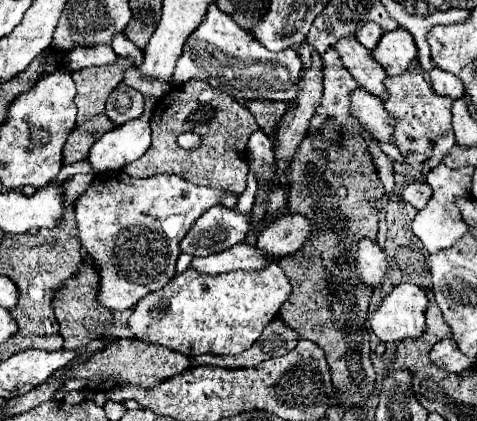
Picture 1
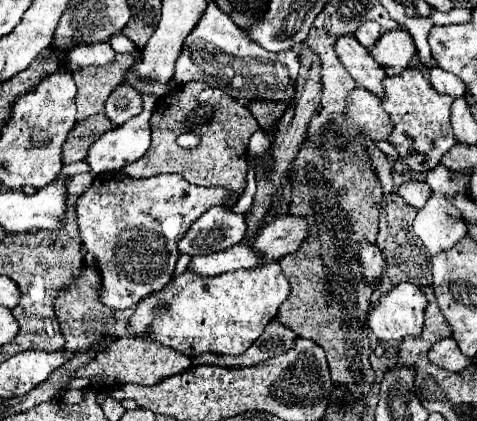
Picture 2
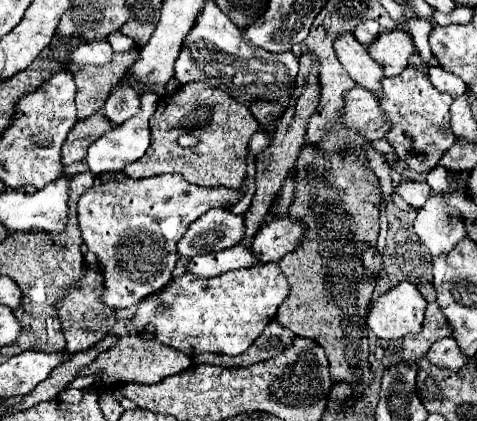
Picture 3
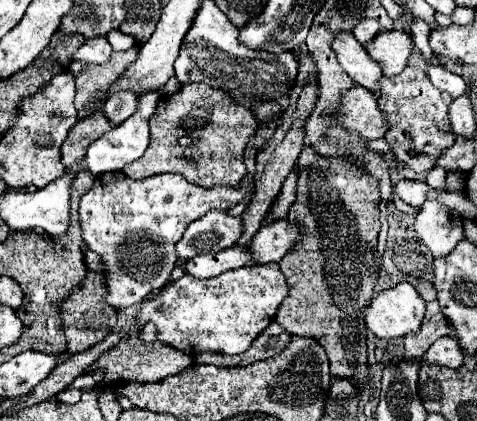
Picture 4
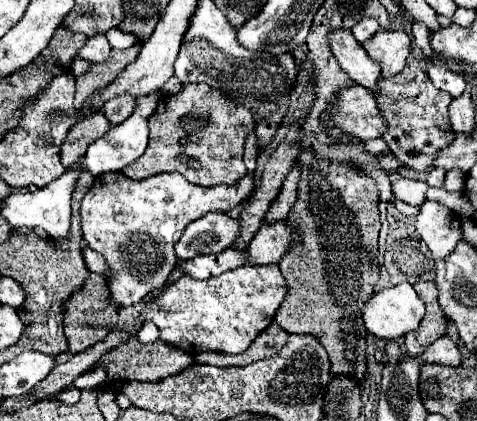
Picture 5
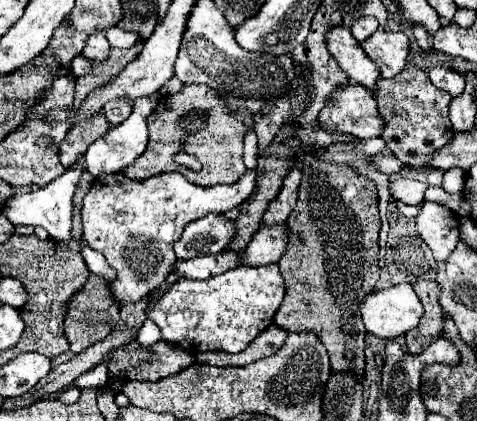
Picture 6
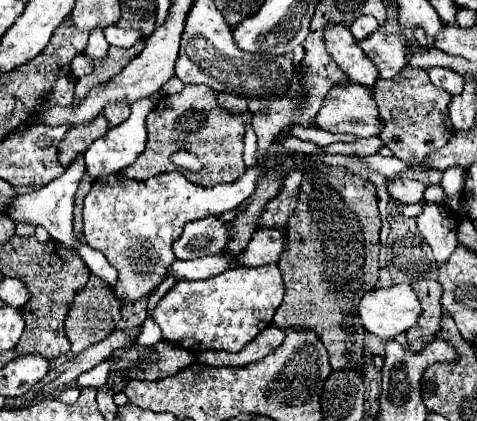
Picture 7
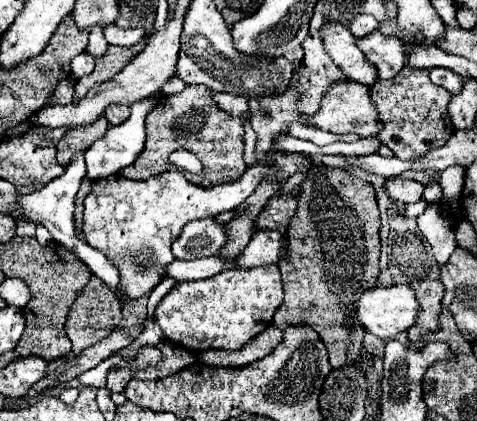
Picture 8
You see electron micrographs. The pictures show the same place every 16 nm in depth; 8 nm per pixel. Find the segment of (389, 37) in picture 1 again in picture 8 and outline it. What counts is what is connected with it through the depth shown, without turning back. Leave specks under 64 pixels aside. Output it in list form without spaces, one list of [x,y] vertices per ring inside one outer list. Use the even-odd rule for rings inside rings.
[[[370,32],[368,36],[356,40],[356,46],[376,66],[380,80],[394,78],[400,72],[400,68],[406,64],[404,44],[396,36],[384,36],[380,32]]]

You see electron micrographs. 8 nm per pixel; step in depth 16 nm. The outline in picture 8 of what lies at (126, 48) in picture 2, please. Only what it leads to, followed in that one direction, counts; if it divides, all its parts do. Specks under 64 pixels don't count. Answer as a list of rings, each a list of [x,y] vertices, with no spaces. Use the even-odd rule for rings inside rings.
[[[110,24],[108,28],[104,28],[104,38],[108,44],[116,44],[116,46],[132,46],[136,44],[142,36],[144,36],[144,28],[118,28],[116,24]]]

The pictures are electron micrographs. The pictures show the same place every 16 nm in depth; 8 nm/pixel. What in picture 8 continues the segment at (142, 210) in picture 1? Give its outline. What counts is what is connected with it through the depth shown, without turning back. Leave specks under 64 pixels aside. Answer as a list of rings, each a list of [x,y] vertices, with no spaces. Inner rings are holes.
[[[268,152],[260,154],[256,164],[250,166],[240,180],[220,184],[214,188],[202,188],[184,178],[180,170],[164,172],[148,180],[128,180],[119,175],[94,180],[90,194],[84,198],[84,236],[86,242],[102,250],[108,260],[120,270],[120,290],[126,300],[148,294],[164,274],[164,266],[174,260],[170,246],[180,236],[182,228],[206,216],[218,216],[220,212],[234,210],[242,204],[264,176]]]

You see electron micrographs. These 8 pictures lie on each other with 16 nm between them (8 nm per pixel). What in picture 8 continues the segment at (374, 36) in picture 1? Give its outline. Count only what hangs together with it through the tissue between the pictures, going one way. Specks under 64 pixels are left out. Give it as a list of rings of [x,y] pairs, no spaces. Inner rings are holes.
[[[360,14],[360,16],[354,16],[348,24],[350,32],[356,36],[356,38],[362,38],[370,32],[374,32],[378,26],[378,20],[374,16],[368,16],[368,14]]]

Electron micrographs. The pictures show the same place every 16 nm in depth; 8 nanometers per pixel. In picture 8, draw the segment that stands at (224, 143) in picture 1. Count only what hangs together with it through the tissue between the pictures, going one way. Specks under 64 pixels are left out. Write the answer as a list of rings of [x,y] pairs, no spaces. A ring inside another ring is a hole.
[[[186,86],[180,94],[162,98],[166,100],[158,102],[156,108],[148,114],[144,152],[136,158],[134,164],[120,170],[120,176],[132,180],[146,180],[150,176],[168,172],[172,168],[172,164],[168,162],[168,154],[178,148],[184,148],[194,152],[204,164],[204,170],[196,176],[194,184],[212,188],[224,182],[238,180],[247,169],[244,164],[244,126],[242,126],[246,118],[236,118],[220,110],[214,104],[206,86]]]

